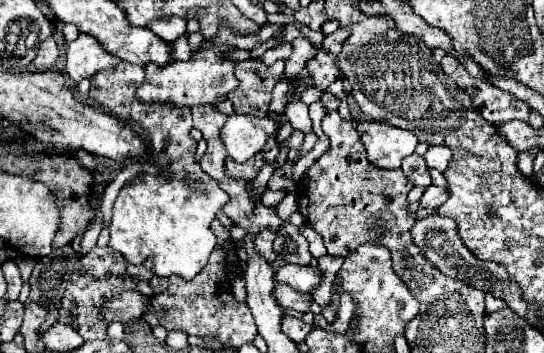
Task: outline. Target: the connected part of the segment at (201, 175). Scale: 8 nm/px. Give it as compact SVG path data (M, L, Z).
M120 62L112 70L100 70L94 76L90 96L102 110L118 116L126 122L140 124L150 134L152 152L158 154L164 168L162 174L170 176L138 176L136 182L128 182L112 209L110 222L110 248L120 252L130 264L140 266L146 258L152 258L152 272L158 276L178 274L182 278L194 278L208 262L214 250L214 234L210 230L216 212L228 202L228 194L218 188L218 182L210 178L194 160L196 140L190 136L192 114L186 106L174 104L144 104L136 98L136 88L142 80L142 66Z

